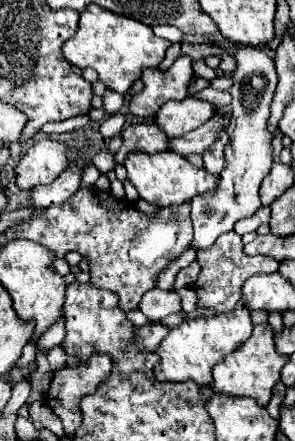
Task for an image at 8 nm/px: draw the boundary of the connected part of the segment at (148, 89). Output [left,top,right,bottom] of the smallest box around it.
[130,55,194,119]

